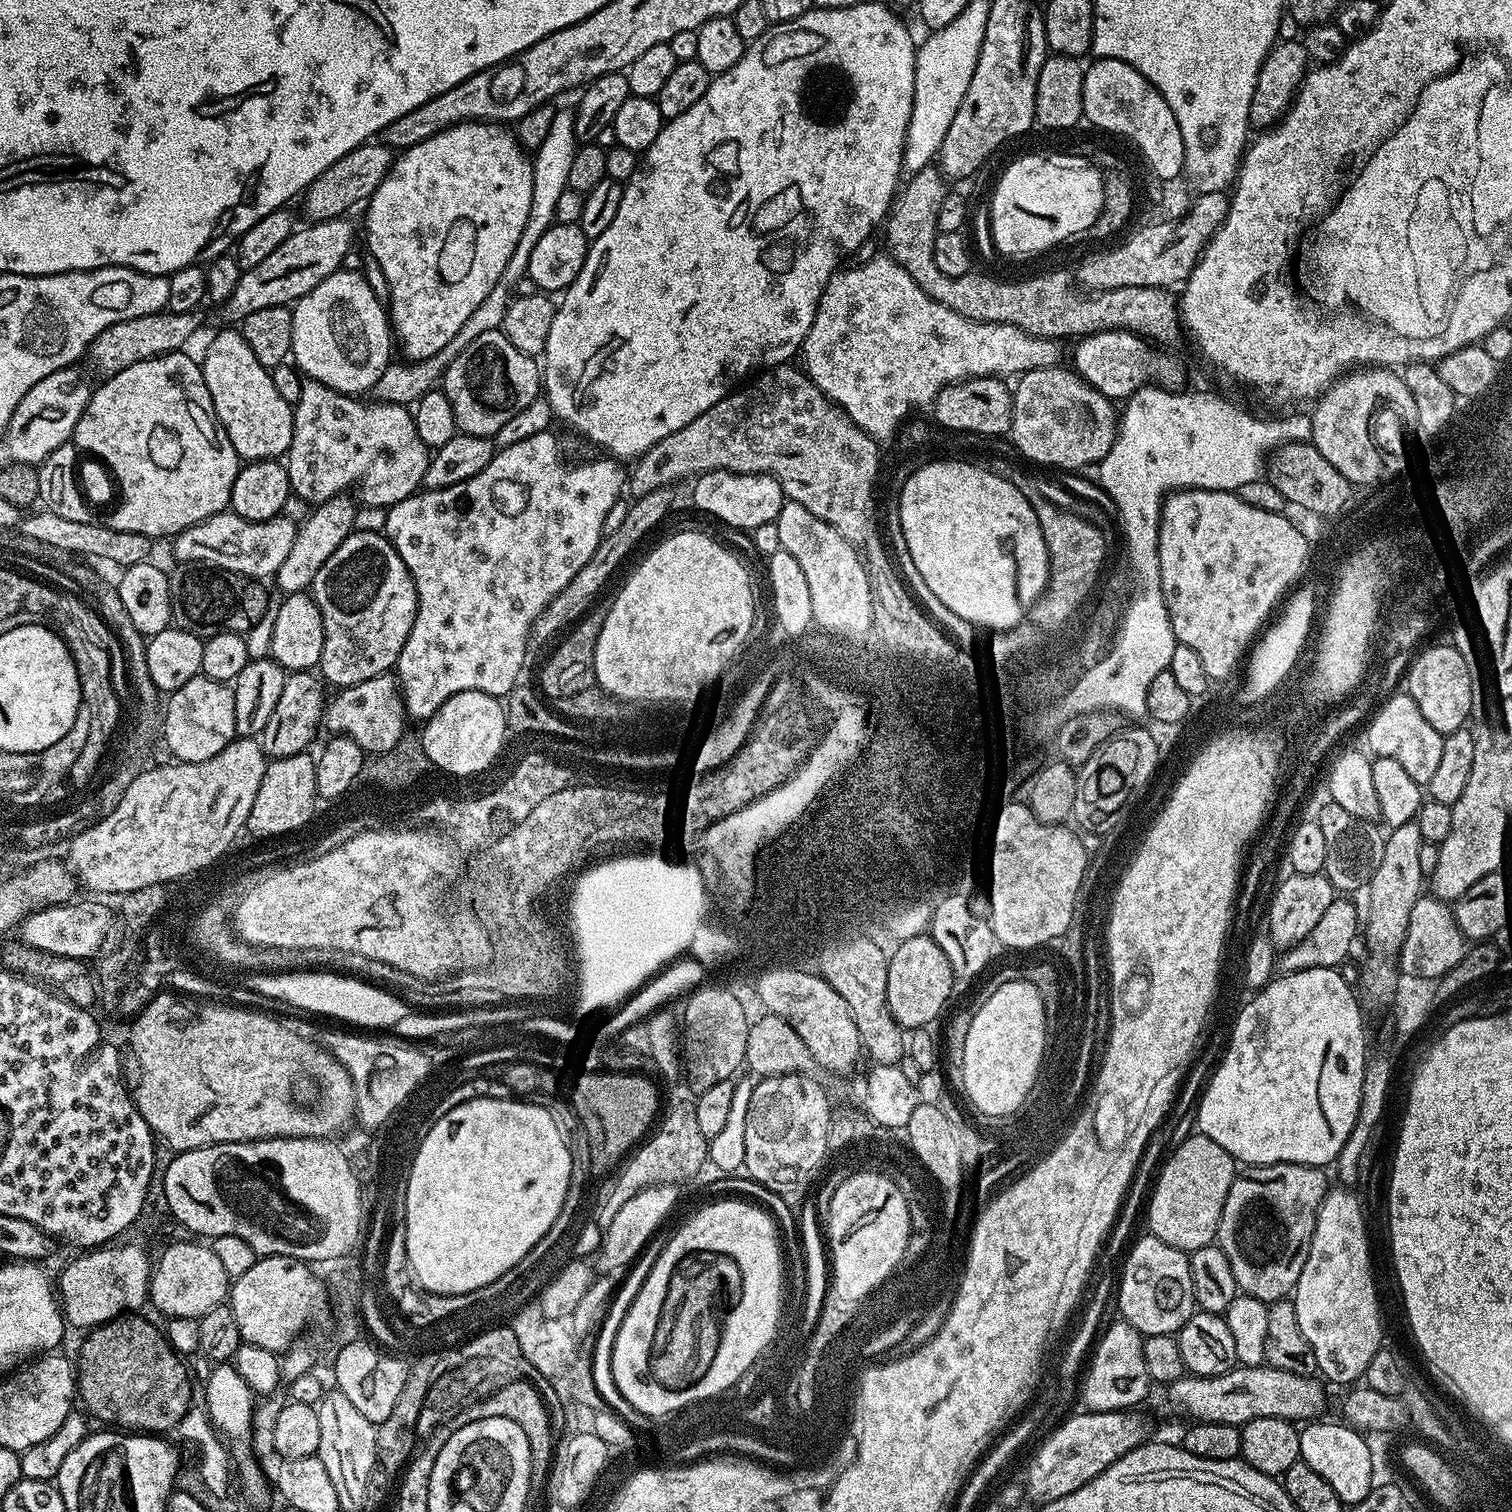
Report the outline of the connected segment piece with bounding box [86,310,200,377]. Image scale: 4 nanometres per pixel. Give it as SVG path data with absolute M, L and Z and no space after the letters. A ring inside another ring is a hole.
M169 310L146 314L142 318L130 318L126 322L118 322L88 345L86 349L87 359L96 363L96 368L104 372L105 377L118 374L126 370L126 366L134 366L134 362L149 360L155 356L164 356L168 352L178 352L185 347L184 343L200 328L200 320L195 311L176 313Z

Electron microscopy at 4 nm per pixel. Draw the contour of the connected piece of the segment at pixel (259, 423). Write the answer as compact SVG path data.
M232 326L225 327L223 330L225 332L218 333L209 342L208 349L204 352L204 360L202 359L206 390L210 390L216 419L220 427L224 429L224 433L230 438L241 461L275 460L283 457L292 441L293 405L287 404L282 394L278 394L278 389L272 381L271 371L264 368L262 362L258 362L258 358L254 358L254 350L250 350L243 331Z

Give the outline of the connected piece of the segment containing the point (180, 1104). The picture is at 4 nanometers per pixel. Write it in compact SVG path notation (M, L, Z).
M165 990L151 997L134 1019L131 1021L132 1033L128 1040L132 1043L132 1056L140 1067L140 1077L136 1080L134 1088L134 1103L148 1127L161 1141L165 1140L170 1147L176 1148L177 1153L189 1152L195 1148L205 1148L211 1144L229 1144L239 1140L269 1140L275 1136L305 1136L306 1138L335 1137L335 1132L343 1133L353 1123L351 1114L352 1091L346 1075L346 1069L338 1058L334 1058L327 1048L299 1036L292 1028L287 1028L275 1015L264 1010L253 1010L248 1006L233 1006L228 1002L201 1002L199 999L185 998L172 990Z

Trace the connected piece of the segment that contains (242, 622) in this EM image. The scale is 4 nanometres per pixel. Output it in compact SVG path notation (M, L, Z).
M180 562L176 569L168 572L170 586L170 606L175 627L193 632L198 637L207 638L223 632L239 632L245 634L256 626L266 614L270 592L263 588L261 581L255 576L243 576L237 572L225 572L222 568L213 568L203 564Z

